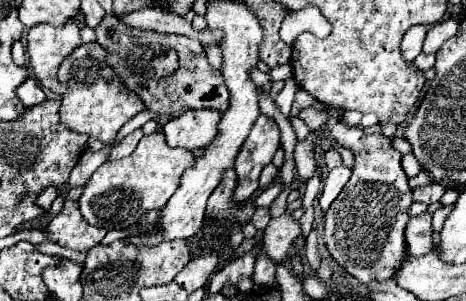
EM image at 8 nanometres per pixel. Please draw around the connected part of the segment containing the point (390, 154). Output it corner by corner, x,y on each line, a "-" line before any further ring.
328,116
322,126
338,144
350,148
356,156
352,178
346,182
338,198
324,214
324,242
328,254
338,266
362,284
372,280
390,280
394,266
406,258
404,228
408,222
408,208
412,204
412,188
400,166
402,154
392,148
382,134
364,134
360,128
348,128
340,118

